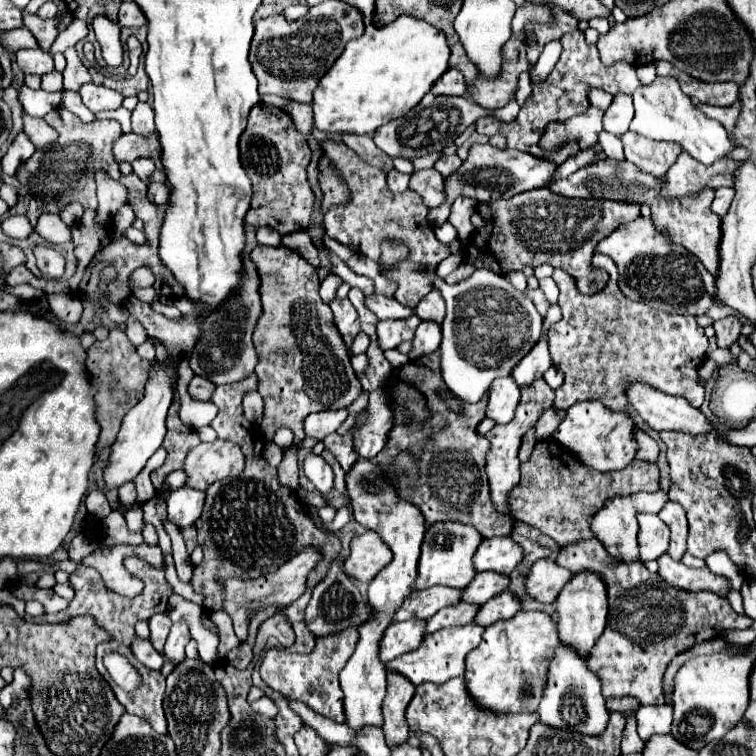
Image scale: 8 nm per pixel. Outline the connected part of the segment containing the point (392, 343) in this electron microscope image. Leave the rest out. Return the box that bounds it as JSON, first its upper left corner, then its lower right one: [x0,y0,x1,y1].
[377,315,421,351]

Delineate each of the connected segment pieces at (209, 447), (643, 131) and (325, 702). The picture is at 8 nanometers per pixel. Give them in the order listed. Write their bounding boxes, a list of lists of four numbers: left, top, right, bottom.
[[185,439,245,491],[629,77,735,165],[261,627,359,723]]

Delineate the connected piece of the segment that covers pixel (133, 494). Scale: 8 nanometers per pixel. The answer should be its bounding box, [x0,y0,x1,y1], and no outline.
[117,481,137,507]

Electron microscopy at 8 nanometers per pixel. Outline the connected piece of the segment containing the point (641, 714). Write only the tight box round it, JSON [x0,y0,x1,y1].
[635,703,673,741]

